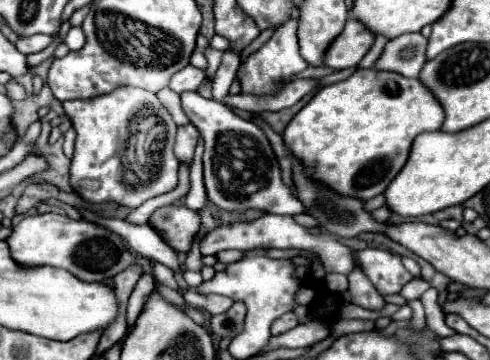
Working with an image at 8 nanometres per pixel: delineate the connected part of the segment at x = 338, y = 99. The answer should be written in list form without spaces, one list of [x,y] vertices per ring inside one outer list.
[[[356,69],[356,73],[348,79],[324,85],[316,91],[316,95],[288,123],[284,131],[284,145],[294,159],[302,163],[302,167],[314,169],[312,179],[342,197],[368,201],[384,193],[388,183],[404,167],[414,137],[422,131],[438,131],[442,121],[442,105],[418,79],[406,79],[390,71],[380,73],[376,69]]]

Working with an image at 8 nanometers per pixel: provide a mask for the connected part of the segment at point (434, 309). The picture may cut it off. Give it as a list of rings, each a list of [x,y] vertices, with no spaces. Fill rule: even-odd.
[[[428,289],[420,297],[424,303],[424,309],[426,309],[426,325],[440,337],[452,337],[452,335],[456,335],[456,331],[444,323],[444,311],[442,311],[442,307],[438,307],[436,297],[438,297],[436,289]]]

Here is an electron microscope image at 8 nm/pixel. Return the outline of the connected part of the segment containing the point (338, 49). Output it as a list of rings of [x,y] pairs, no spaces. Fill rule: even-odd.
[[[348,19],[344,31],[326,49],[324,67],[330,67],[334,71],[344,67],[356,67],[372,47],[372,43],[374,43],[374,33],[368,31],[360,21]]]

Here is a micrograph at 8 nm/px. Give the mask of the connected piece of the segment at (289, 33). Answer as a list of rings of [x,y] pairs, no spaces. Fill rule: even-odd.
[[[288,19],[286,23],[282,23],[274,35],[252,55],[248,55],[246,59],[242,59],[236,79],[240,81],[240,93],[244,95],[272,95],[278,93],[282,87],[286,87],[294,75],[298,75],[300,71],[304,71],[308,67],[308,63],[300,57],[298,53],[298,37],[296,37],[296,29],[298,29],[298,21],[296,19]]]

